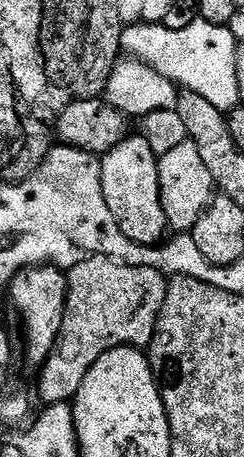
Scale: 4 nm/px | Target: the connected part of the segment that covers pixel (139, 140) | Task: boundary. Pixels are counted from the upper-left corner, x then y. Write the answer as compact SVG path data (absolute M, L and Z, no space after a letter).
M129 135L113 151L102 154L99 170L105 203L113 211L113 219L117 219L121 231L138 245L160 244L168 236L169 226L161 207L159 158L153 147L143 136Z

